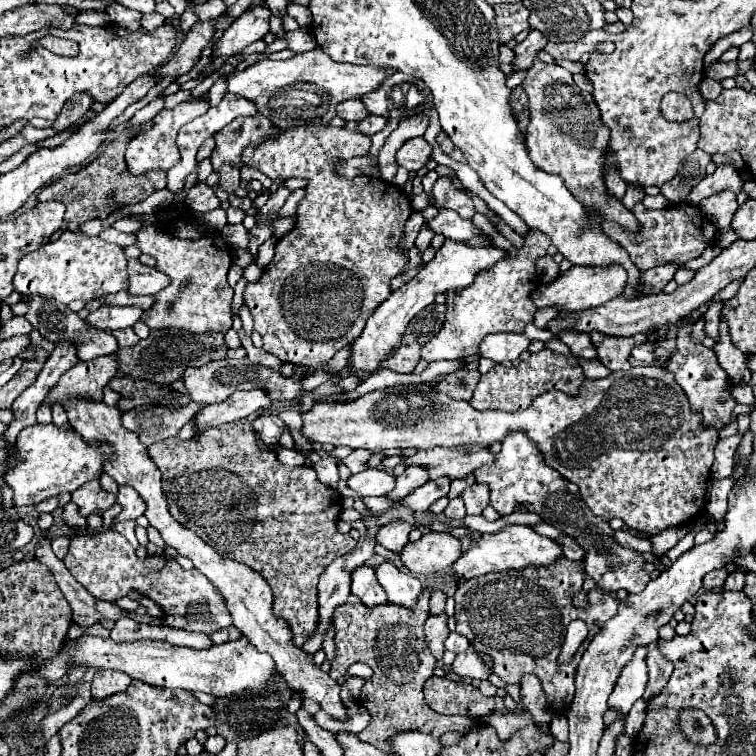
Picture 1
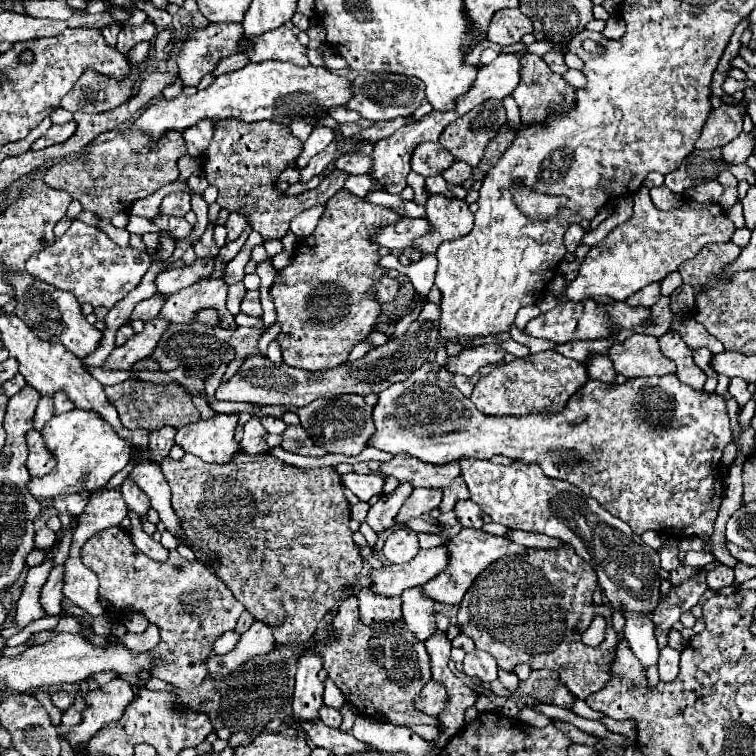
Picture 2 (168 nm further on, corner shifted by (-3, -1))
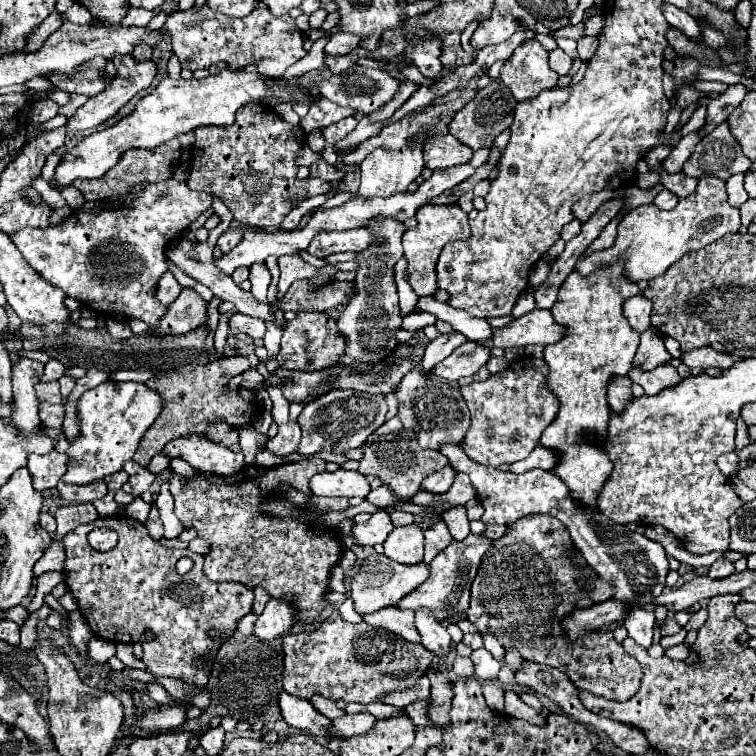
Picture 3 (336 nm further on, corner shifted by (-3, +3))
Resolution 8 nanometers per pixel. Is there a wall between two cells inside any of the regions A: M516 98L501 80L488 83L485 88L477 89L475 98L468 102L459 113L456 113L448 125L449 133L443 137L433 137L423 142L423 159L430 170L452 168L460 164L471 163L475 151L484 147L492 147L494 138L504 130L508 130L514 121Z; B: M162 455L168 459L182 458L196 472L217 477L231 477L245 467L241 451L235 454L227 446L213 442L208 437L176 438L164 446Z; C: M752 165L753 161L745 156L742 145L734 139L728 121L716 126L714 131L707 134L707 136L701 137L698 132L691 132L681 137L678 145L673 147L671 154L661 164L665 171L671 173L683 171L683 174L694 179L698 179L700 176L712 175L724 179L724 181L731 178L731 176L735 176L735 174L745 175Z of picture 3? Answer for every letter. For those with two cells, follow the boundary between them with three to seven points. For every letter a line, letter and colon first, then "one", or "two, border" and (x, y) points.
A: two, border (449, 133), (462, 142), (475, 150)
B: one
C: two, border (701, 137), (682, 165), (683, 170)

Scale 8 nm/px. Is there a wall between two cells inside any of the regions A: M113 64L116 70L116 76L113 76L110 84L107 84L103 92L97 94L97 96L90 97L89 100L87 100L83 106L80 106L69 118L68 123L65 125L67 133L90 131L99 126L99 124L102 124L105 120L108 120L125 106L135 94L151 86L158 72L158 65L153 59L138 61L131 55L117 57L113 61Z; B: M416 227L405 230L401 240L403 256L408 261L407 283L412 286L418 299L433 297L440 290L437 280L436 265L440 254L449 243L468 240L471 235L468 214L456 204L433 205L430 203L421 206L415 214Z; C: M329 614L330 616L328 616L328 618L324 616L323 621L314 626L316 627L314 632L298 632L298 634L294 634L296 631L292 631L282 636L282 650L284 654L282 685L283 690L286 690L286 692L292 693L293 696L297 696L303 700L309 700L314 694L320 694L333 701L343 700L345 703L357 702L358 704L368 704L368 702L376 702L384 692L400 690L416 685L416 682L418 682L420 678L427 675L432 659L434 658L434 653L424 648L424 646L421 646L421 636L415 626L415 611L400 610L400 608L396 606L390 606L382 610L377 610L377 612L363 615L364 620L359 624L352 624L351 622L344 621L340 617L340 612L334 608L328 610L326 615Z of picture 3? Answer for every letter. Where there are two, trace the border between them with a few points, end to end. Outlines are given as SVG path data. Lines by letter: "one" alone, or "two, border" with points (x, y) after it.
A: one
B: one
C: two, border (363, 622), (383, 627), (400, 635), (407, 641), (420, 645)

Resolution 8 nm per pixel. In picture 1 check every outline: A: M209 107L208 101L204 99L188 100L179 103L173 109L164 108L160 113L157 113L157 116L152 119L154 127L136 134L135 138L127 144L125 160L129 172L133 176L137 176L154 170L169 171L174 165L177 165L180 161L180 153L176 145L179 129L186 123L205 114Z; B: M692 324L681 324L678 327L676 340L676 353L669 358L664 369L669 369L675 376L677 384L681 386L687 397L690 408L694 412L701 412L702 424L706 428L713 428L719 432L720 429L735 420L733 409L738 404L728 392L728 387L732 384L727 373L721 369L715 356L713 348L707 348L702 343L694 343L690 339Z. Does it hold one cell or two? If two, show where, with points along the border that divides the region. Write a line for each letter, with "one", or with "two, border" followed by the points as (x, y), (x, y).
A: one
B: one

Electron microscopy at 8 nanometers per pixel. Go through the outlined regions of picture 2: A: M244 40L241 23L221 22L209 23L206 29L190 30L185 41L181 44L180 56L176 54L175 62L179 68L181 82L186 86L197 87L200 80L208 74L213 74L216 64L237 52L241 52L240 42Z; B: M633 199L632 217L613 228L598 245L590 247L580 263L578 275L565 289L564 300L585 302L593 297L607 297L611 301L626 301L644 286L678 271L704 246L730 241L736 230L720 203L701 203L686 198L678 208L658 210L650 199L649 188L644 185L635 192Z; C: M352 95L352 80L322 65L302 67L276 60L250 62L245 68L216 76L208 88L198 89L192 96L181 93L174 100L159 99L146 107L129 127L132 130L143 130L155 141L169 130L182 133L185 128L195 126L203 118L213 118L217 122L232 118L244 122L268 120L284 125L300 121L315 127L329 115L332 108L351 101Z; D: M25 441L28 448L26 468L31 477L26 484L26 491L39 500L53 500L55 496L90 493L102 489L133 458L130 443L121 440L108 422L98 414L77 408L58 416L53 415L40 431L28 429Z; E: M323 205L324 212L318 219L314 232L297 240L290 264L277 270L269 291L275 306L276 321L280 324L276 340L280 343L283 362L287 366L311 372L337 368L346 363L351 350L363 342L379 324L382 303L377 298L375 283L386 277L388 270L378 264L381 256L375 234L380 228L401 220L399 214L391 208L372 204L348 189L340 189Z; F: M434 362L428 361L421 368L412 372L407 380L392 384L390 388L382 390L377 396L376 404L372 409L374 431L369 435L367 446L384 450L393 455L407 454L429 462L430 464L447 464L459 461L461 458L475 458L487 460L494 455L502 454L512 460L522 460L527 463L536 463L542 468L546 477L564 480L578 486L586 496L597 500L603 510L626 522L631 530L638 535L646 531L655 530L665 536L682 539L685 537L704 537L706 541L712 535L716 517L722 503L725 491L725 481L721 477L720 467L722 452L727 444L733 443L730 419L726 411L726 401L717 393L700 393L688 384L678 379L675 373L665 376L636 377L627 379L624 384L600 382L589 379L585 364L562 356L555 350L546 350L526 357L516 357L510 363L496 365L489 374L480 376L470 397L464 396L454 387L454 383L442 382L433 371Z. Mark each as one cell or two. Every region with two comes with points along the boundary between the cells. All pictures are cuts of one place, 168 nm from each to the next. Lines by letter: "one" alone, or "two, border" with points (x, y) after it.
A: one
B: one
C: one
D: two, border (39, 431), (43, 444), (54, 458), (54, 464), (46, 473), (31, 477)
E: one
F: two, border (589, 379), (562, 408), (552, 411), (537, 411), (523, 415), (486, 414), (469, 397)

